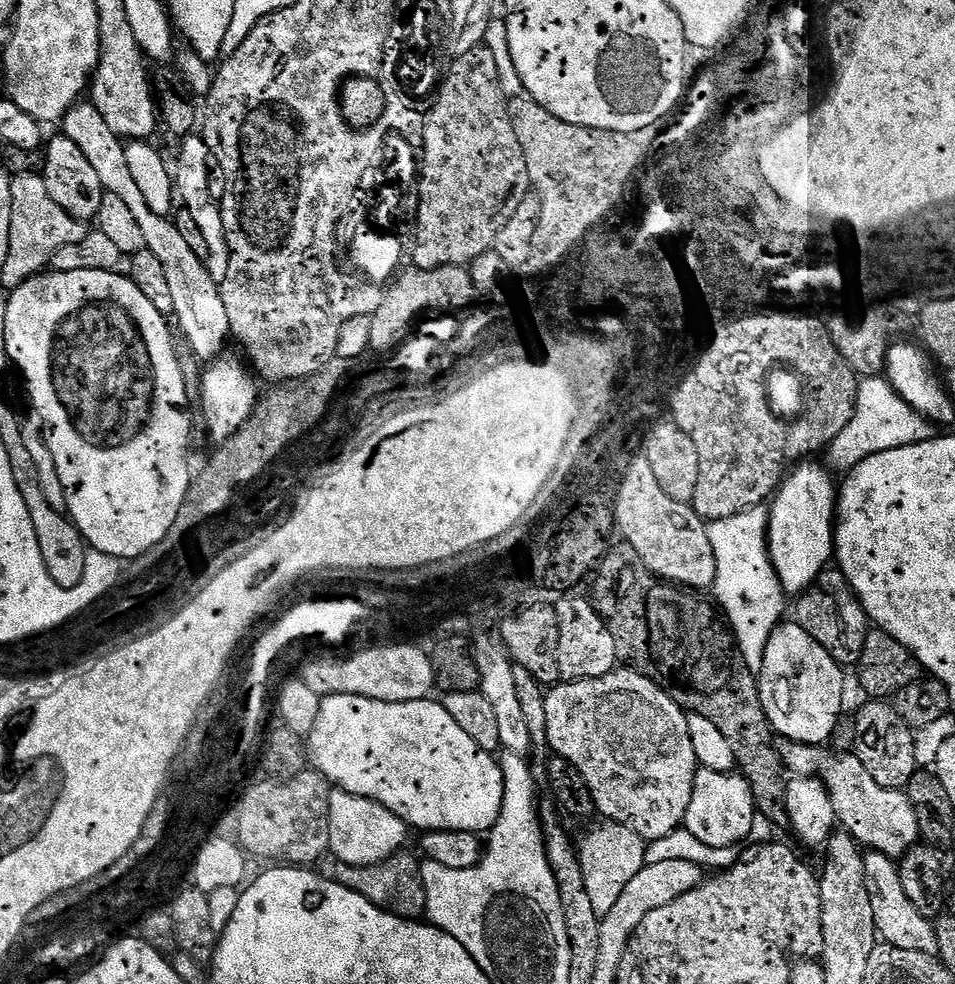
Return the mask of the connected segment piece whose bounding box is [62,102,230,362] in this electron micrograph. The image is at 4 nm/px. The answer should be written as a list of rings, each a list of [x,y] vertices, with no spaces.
[[[90,102],[75,104],[64,115],[62,135],[70,138],[70,142],[74,142],[74,146],[86,154],[86,159],[90,161],[90,166],[94,166],[105,192],[122,198],[123,204],[134,213],[138,227],[146,237],[146,248],[162,261],[166,270],[170,295],[174,297],[172,316],[180,323],[180,328],[192,347],[189,348],[191,355],[201,362],[215,361],[223,353],[220,351],[223,350],[224,343],[229,343],[230,340],[230,318],[226,318],[226,305],[222,303],[220,286],[214,282],[214,278],[210,278],[207,263],[200,260],[198,254],[194,254],[194,250],[190,250],[188,243],[183,240],[182,234],[178,234],[175,223],[169,217],[159,216],[150,210],[146,197],[142,195],[142,190],[138,190],[138,185],[130,174],[130,162],[126,162],[124,153],[125,141],[116,136],[110,126],[106,126],[106,118],[102,118],[102,114],[98,114]]]

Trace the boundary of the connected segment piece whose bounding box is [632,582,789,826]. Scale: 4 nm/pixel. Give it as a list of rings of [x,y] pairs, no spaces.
[[[657,582],[654,590],[646,594],[646,616],[640,616],[646,624],[646,638],[632,640],[646,644],[648,672],[644,676],[660,685],[666,694],[670,694],[670,698],[674,698],[679,708],[693,716],[710,718],[710,722],[718,726],[718,731],[725,736],[726,742],[730,742],[730,750],[734,750],[736,768],[750,786],[757,813],[765,816],[774,826],[787,825],[789,821],[786,794],[789,777],[786,775],[780,749],[764,713],[757,673],[748,669],[740,648],[736,645],[736,637],[733,636],[731,627],[725,626],[724,609],[715,599],[707,600],[704,596],[707,595],[703,591],[685,590],[671,582],[665,582],[663,586],[658,586]]]

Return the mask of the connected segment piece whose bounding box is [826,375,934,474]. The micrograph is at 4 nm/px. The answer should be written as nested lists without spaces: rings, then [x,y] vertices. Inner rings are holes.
[[[883,375],[866,376],[860,380],[856,395],[854,418],[846,425],[846,430],[834,438],[834,442],[826,449],[826,461],[829,469],[840,474],[847,474],[874,454],[882,454],[886,450],[894,450],[911,444],[921,444],[933,439],[934,425],[918,410],[914,410],[904,401]]]

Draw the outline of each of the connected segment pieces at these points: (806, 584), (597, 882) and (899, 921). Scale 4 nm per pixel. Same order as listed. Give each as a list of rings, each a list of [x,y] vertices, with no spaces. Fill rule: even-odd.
[[[804,462],[789,471],[788,475],[784,477],[780,487],[776,489],[774,495],[771,497],[770,507],[768,508],[768,553],[772,559],[774,570],[780,579],[780,584],[784,587],[785,593],[788,594],[792,594],[792,592],[796,592],[795,594],[807,592],[808,589],[816,583],[816,579],[820,577],[820,573],[829,567],[834,560],[834,521],[838,511],[838,488],[835,483],[832,485],[833,473],[829,471],[827,467],[821,466],[821,468],[819,468],[818,465],[812,463],[816,462]]]
[[[599,823],[585,834],[584,841],[579,841],[578,851],[582,874],[586,878],[586,894],[590,894],[594,914],[603,917],[613,909],[626,884],[645,866],[646,842],[626,826]]]
[[[869,851],[864,858],[866,874],[864,875],[864,885],[870,894],[870,906],[874,910],[874,922],[876,923],[877,937],[883,943],[890,946],[898,946],[898,950],[918,950],[918,954],[937,955],[938,938],[933,921],[926,919],[918,910],[914,910],[914,905],[910,903],[910,898],[906,898],[906,890],[902,890],[902,878],[897,861],[893,857],[882,854],[881,852]]]

